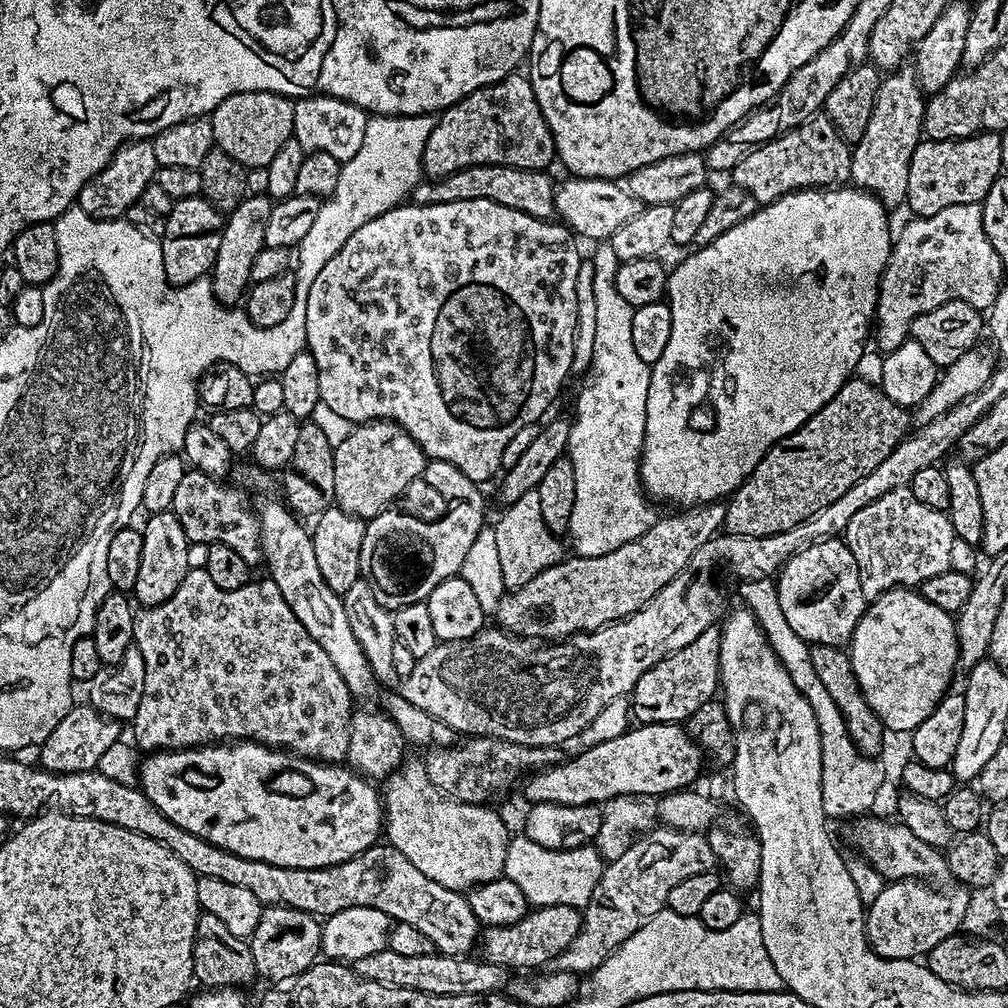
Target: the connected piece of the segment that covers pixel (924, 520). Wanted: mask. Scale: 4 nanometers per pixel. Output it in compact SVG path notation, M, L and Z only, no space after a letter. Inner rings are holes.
M908 487L890 490L870 506L862 506L850 518L842 539L854 554L854 562L858 562L858 582L862 582L862 594L868 602L894 587L915 589L926 578L949 571L950 550L954 550L957 540L948 513L930 510L930 506L914 498Z

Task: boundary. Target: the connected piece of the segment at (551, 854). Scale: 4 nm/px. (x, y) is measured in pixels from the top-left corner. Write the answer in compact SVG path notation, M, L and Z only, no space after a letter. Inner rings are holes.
M527 835L513 839L506 850L504 876L518 890L522 890L529 905L545 908L546 906L570 906L577 910L587 908L594 886L604 873L605 861L600 860L592 846L579 848L543 848L528 839Z

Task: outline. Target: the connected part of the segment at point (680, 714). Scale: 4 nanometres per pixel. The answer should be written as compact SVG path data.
M720 628L702 630L690 646L658 662L634 685L630 693L630 716L637 725L650 723L680 724L690 714L717 695L720 684Z

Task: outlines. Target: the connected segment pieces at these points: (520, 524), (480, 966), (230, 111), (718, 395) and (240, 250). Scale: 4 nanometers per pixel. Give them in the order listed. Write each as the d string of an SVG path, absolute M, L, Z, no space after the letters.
M536 492L522 494L518 502L507 505L503 511L500 516L501 525L496 528L498 563L502 566L505 589L511 590L522 587L526 582L530 582L530 578L542 574L542 570L557 564L562 558L561 541L542 522L542 510L538 507Z
M385 950L355 961L354 971L360 979L378 982L387 988L409 988L426 994L471 996L473 998L493 993L499 989L496 987L500 983L501 987L509 979L509 969L492 964L483 958L472 959L468 956L441 956L435 951L422 954L422 958L402 958L402 954L394 954Z
M239 92L223 100L210 114L210 119L214 126L216 147L230 154L230 158L234 158L246 170L267 168L270 162L274 162L274 154L278 154L278 150L282 150L282 146L293 139L294 103L289 97L280 96L276 92Z
M840 186L835 190L801 190L799 192L791 192L782 198L778 198L772 204L765 204L759 210L752 213L738 226L734 226L734 230L728 230L726 234L722 234L722 238L716 238L714 242L710 242L704 248L696 248L692 253L681 262L675 269L674 267L668 274L668 290L666 293L666 302L670 306L670 342L666 342L666 350L662 350L662 358L658 358L658 362L654 362L650 367L650 388L648 397L646 398L646 422L644 430L644 445L640 449L640 483L647 495L653 501L656 500L673 500L674 503L680 504L681 509L688 509L701 504L711 504L713 502L723 501L732 495L740 484L754 470L754 466L758 466L758 462L762 462L762 458L775 446L782 438L786 438L794 430L798 430L809 420L815 412L822 410L822 406L826 406L826 402L830 402L830 398L834 398L834 394L838 394L838 390L850 379L855 373L858 366L858 358L862 358L862 354L866 351L864 339L869 339L870 329L874 324L876 315L876 295L880 292L880 279L884 273L884 268L888 264L888 259L892 253L894 243L893 233L888 233L888 216L883 204L855 186Z
M247 195L233 212L227 213L224 229L220 232L218 258L210 273L212 289L219 304L236 306L245 299L250 287L250 266L254 266L254 258L258 258L265 247L266 222L270 222L272 206L273 201L267 195Z

